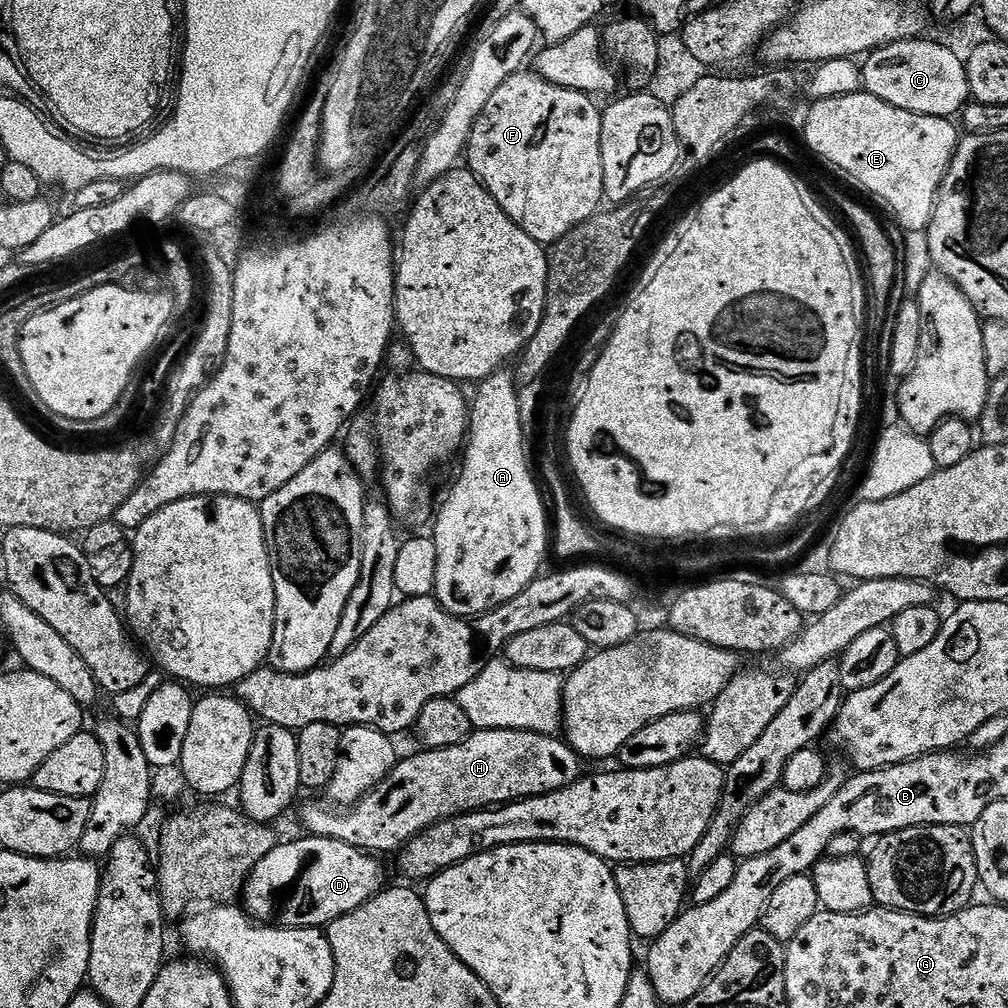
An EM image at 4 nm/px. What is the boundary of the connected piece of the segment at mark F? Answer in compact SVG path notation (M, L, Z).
M523 70L502 83L498 87L494 96L487 102L486 108L482 110L481 116L476 120L473 126L472 134L468 139L466 149L466 164L470 171L480 179L481 184L487 188L489 194L500 204L500 209L516 223L522 230L526 230L526 234L530 234L530 238L534 238L539 244L545 246L555 246L558 241L565 236L567 232L573 230L580 224L586 223L590 217L597 215L601 211L602 201L604 200L604 171L602 170L602 115L601 105L596 105L591 95L586 92L580 92L572 98L570 104L556 104L556 96L562 96L562 87L552 85L549 80L535 71Z

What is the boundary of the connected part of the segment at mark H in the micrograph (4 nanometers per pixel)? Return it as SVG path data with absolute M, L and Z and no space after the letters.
M473 731L461 744L449 748L420 750L417 751L417 756L412 756L409 760L401 759L386 779L381 780L371 792L345 811L348 812L345 816L331 816L328 812L320 812L318 805L308 804L300 820L308 827L306 829L311 835L329 836L332 840L341 840L369 854L381 854L380 852L396 854L419 832L425 832L439 820L448 820L451 816L459 816L462 812L502 806L512 801L568 788L573 781L579 779L582 760L575 749L564 746L558 754L558 762L551 762L550 759L538 756L532 751L528 740L529 737L522 732Z

